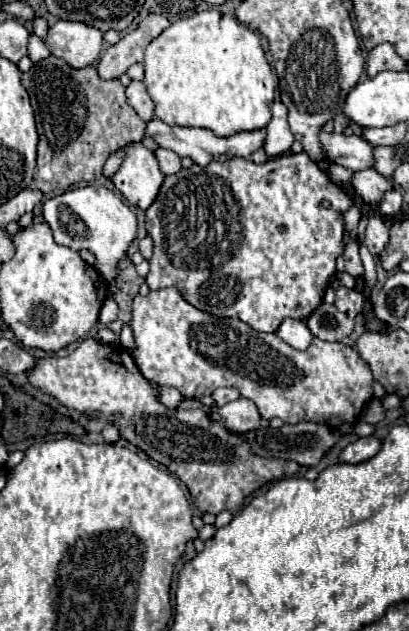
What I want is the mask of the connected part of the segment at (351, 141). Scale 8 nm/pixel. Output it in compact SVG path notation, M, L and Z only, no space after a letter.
M319 132L325 158L349 170L365 170L373 166L373 146L361 136L345 136L335 132Z

